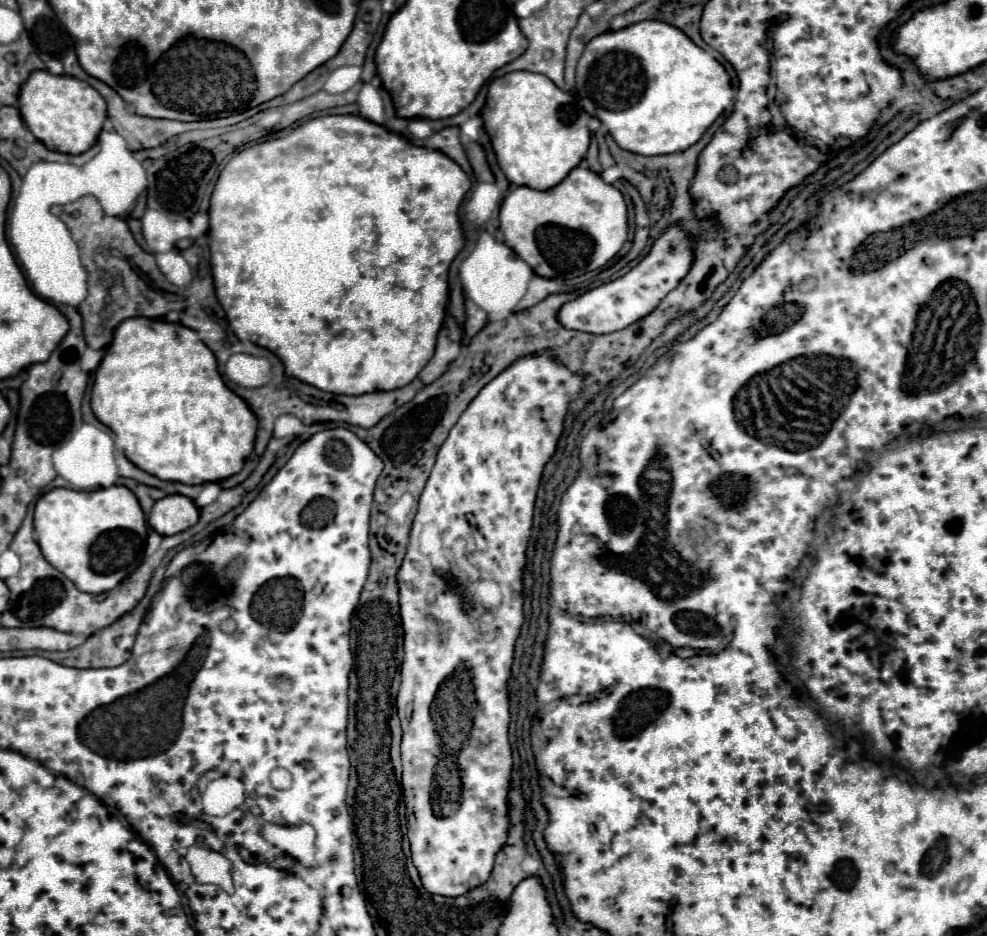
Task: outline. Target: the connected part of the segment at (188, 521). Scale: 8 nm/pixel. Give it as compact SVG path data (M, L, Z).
M167 495L155 501L149 513L149 525L159 535L181 533L191 525L195 525L197 519L199 519L199 509L185 495Z

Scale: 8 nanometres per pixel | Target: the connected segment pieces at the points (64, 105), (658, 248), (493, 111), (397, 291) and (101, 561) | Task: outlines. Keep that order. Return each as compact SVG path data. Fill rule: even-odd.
M33 71L19 93L19 111L29 131L53 151L81 155L95 141L107 117L105 99L85 81L69 75L51 75L49 71Z
M671 227L655 241L649 255L643 257L641 263L635 265L627 275L599 285L583 293L581 297L561 305L557 321L561 321L565 329L577 329L587 333L613 333L617 329L625 329L633 321L649 315L663 301L663 297L679 285L679 281L691 267L691 259L691 241L679 227Z
M513 71L489 83L487 103L481 109L481 117L483 117L491 147L495 151L497 163L511 183L525 185L531 189L551 189L557 183L561 183L573 167L581 163L581 159L587 155L591 133L585 125L585 117L581 115L581 111L577 117L577 115L571 115L569 107L573 107L571 95L563 93L553 81L549 81L549 77L541 73Z
M327 115L309 119L285 137L277 137L243 149L221 171L211 195L209 209L209 249L215 293L227 313L229 327L241 341L251 341L273 351L283 361L285 373L289 377L297 377L321 391L337 395L361 395L405 387L419 375L419 371L435 353L435 339L447 307L447 271L451 261L463 247L463 233L457 211L469 187L469 177L445 153L415 147L383 125L371 123L357 115ZM403 263L409 265L409 281L403 275L397 277L395 273L395 269Z
M117 485L97 491L47 491L35 505L35 533L43 557L85 593L109 591L131 575L147 539L137 497Z

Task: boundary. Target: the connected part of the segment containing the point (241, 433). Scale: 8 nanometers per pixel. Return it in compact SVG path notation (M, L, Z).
M147 317L125 319L113 331L113 341L95 371L91 409L115 433L117 447L133 465L163 481L179 481L185 485L221 481L239 473L253 451L257 431L255 415L241 397L225 387L217 371L215 355L199 339L197 331L179 323Z

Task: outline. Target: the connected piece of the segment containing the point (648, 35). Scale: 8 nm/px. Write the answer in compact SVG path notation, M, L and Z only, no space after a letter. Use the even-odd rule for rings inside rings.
M639 21L639 23L633 23L633 25L627 25L625 29L607 31L607 33L601 33L601 35L593 37L593 41L589 41L589 45L585 45L585 53L581 55L581 59L577 63L577 81L575 81L575 87L577 87L577 97L579 97L581 107L589 115L597 117L607 127L607 131L611 133L611 137L617 141L617 145L621 149L631 151L631 153L639 153L639 155L665 155L665 153L685 151L687 147L691 147L693 143L697 143L701 139L701 135L705 133L705 129L733 101L733 89L731 89L729 75L723 69L723 65L719 61L715 61L707 51L703 51L701 47L697 47L681 29L677 29L677 27L669 25L669 23L663 23L663 21Z

